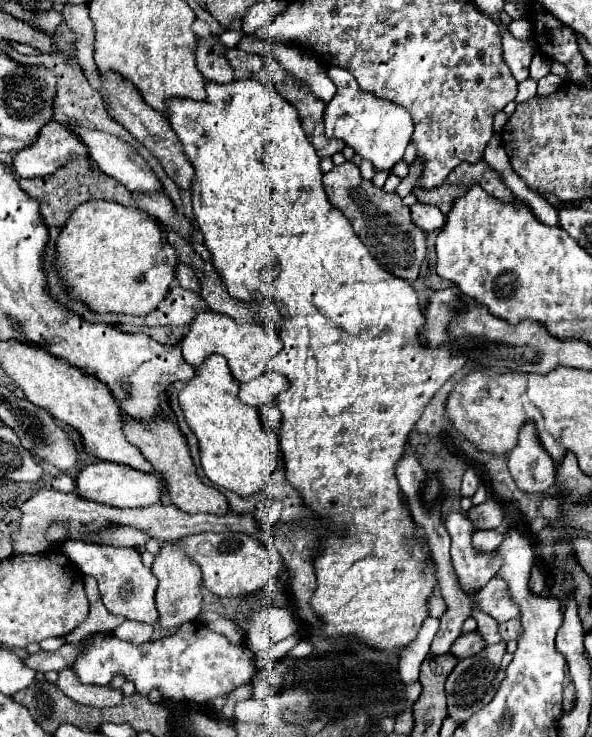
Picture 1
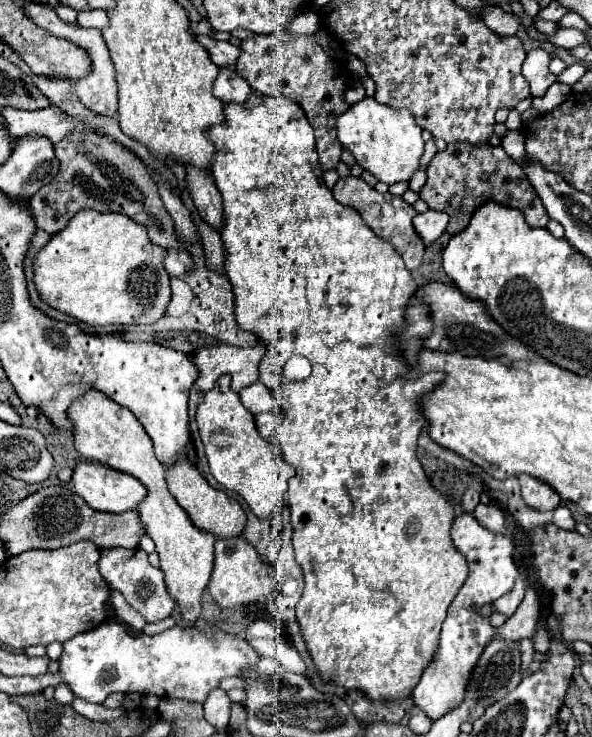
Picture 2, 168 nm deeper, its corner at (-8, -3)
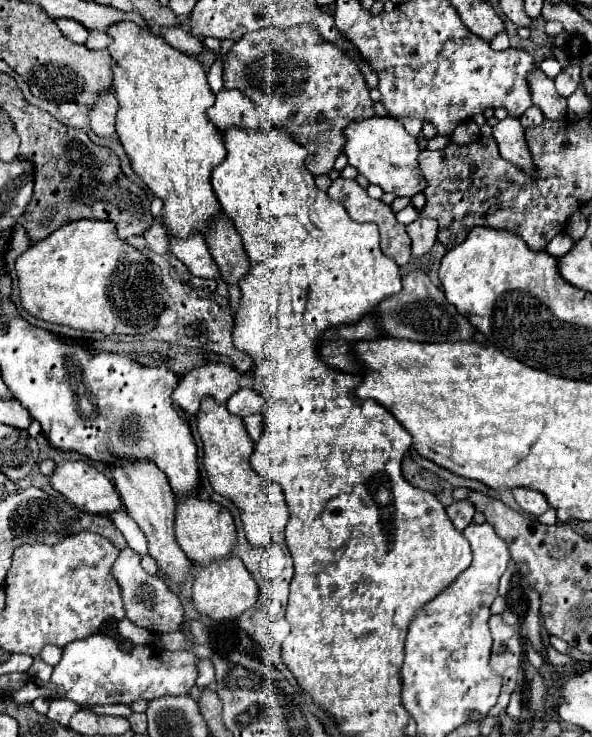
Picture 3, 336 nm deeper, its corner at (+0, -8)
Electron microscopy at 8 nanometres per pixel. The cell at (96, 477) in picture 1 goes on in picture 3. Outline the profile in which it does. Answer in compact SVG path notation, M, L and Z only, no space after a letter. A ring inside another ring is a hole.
M68 460L56 466L48 484L66 496L76 508L90 514L108 514L122 508L114 484L84 460Z

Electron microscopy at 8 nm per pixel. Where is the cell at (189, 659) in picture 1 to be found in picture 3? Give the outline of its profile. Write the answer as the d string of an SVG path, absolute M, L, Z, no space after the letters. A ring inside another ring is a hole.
M92 634L84 640L76 640L63 648L60 662L53 668L50 682L30 679L18 692L8 694L20 704L34 702L36 698L68 698L76 704L130 704L140 698L154 700L168 694L188 694L196 684L196 662L192 652L168 652L156 646L136 646L132 654L126 654L118 644L104 634Z

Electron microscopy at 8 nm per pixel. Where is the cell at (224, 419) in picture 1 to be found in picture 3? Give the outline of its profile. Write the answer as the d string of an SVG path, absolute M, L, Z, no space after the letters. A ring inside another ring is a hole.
M208 396L202 400L196 420L198 420L200 438L204 442L204 468L208 472L214 492L238 506L238 510L242 512L246 540L254 548L266 546L276 534L284 532L290 518L290 510L280 484L262 478L258 472L250 468L248 460L254 450L254 444L246 434L242 418L230 414L226 406L212 402L212 398Z

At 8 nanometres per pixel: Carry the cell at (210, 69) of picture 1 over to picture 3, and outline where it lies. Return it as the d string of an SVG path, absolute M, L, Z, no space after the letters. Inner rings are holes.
M222 90L216 94L216 102L208 108L208 120L224 134L228 128L244 128L244 130L262 130L260 120L256 116L254 104L236 90Z

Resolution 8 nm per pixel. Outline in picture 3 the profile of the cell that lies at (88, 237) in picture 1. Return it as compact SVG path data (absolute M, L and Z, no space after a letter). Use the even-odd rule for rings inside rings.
M76 220L52 232L46 240L32 244L16 260L18 288L22 308L32 316L70 326L86 332L104 334L146 334L156 326L164 306L164 288L160 278L154 274L152 262L136 248L116 236L114 224L104 220Z

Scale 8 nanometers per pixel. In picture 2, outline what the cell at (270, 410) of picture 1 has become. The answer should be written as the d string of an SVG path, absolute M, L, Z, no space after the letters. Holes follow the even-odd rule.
M280 409L256 415L256 427L258 427L258 431L264 439L272 439L272 435L278 429L280 421L282 421L282 411Z

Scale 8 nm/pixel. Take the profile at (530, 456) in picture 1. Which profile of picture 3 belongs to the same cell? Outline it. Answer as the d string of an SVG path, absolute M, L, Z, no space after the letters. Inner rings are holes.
M514 488L512 494L514 494L516 502L520 504L520 508L524 512L528 512L528 514L540 516L540 514L544 514L548 510L546 498L540 492L536 492L536 490L530 490L530 488Z

